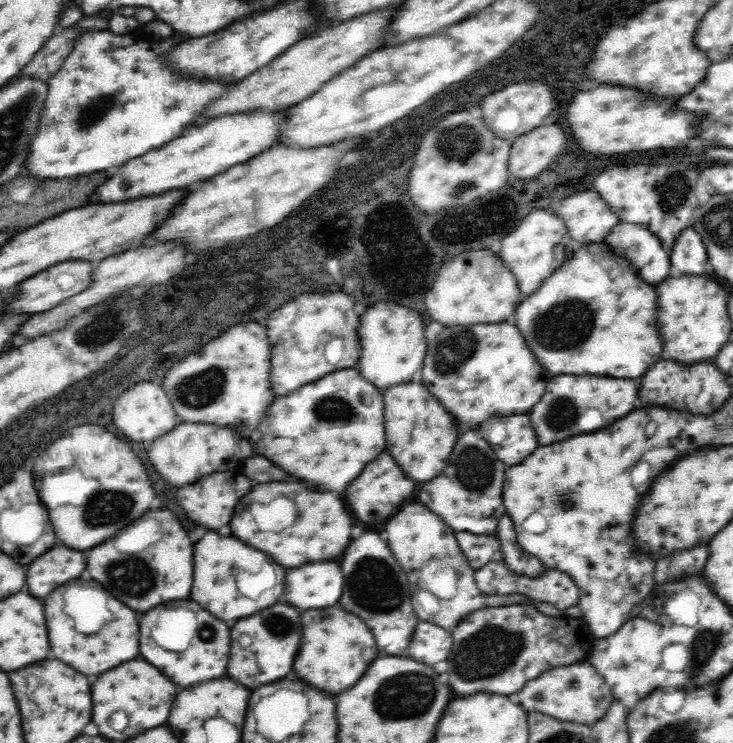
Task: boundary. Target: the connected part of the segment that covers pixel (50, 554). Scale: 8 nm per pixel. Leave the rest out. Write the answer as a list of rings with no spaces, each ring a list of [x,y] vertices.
[[[56,546],[42,554],[42,558],[36,558],[28,566],[28,590],[30,594],[46,596],[52,590],[56,590],[60,584],[80,578],[86,568],[86,552],[68,548],[68,546]]]

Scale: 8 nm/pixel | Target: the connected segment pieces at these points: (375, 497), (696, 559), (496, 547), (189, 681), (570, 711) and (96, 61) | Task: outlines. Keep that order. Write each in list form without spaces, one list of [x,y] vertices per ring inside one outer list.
[[[382,452],[376,460],[372,460],[362,474],[346,488],[346,502],[350,504],[352,512],[356,516],[360,516],[360,520],[364,522],[376,522],[376,520],[384,520],[388,516],[392,516],[402,504],[402,498],[410,498],[416,490],[416,482],[412,482],[412,478],[406,478],[402,468],[394,462],[394,458],[388,452]]]
[[[696,542],[692,548],[674,550],[656,559],[654,578],[666,582],[666,578],[682,578],[688,574],[702,573],[709,557],[709,542]]]
[[[455,533],[459,547],[472,569],[480,569],[497,558],[501,550],[500,538],[494,535]]]
[[[192,598],[186,599],[188,608],[196,613],[198,620],[198,632],[194,634],[190,646],[184,650],[184,652],[170,652],[170,650],[164,650],[162,646],[158,646],[154,640],[152,640],[152,622],[158,620],[158,608],[154,610],[148,610],[142,620],[140,620],[140,652],[142,656],[158,666],[168,678],[174,678],[176,684],[180,686],[192,686],[196,682],[204,682],[204,680],[212,680],[212,678],[220,678],[224,672],[226,672],[226,666],[228,666],[228,656],[230,656],[230,626],[224,622],[224,620],[218,620],[214,618],[208,609],[204,610],[200,604],[196,604],[196,601]]]
[[[590,662],[572,663],[546,670],[526,682],[518,692],[515,692],[515,696],[525,707],[526,713],[538,711],[556,719],[588,726],[592,726],[598,719],[603,718],[604,711],[610,706],[613,698],[605,678],[602,678]]]
[[[93,30],[86,32],[76,39],[72,52],[66,57],[64,64],[48,79],[49,93],[45,100],[45,110],[41,116],[41,125],[34,135],[32,144],[32,157],[29,158],[28,168],[24,168],[22,173],[31,172],[39,178],[66,178],[70,176],[80,176],[90,174],[90,172],[100,172],[102,170],[113,170],[126,164],[133,158],[142,156],[151,150],[164,146],[167,142],[183,135],[183,132],[200,116],[204,116],[212,104],[221,100],[229,90],[237,85],[237,79],[217,78],[217,75],[208,74],[185,74],[185,71],[177,70],[176,63],[172,61],[173,50],[180,48],[186,41],[192,40],[191,36],[184,33],[172,34],[168,40],[144,41],[137,33],[129,33],[125,36],[115,35],[109,30]]]

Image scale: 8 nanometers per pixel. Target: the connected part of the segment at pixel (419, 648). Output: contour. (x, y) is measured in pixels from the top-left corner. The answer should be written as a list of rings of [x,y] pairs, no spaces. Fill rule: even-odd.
[[[422,620],[417,624],[412,637],[406,656],[424,662],[430,667],[433,667],[436,662],[446,661],[449,657],[453,638],[448,628]]]

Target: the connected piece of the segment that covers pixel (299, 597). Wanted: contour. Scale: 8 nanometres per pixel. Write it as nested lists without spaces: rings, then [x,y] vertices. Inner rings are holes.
[[[336,560],[290,568],[286,574],[286,600],[298,608],[334,606],[342,596],[342,570]]]

